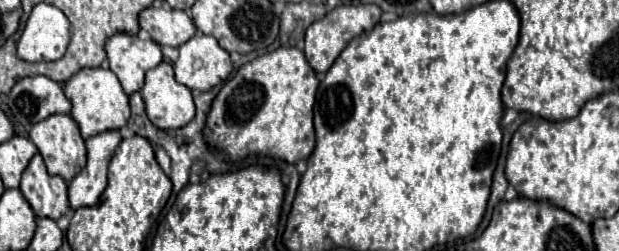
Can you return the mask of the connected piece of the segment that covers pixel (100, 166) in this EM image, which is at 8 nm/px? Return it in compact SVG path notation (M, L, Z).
M118 129L104 131L104 133L98 133L94 137L86 139L88 163L70 181L70 187L68 187L68 197L70 197L72 209L98 203L98 197L102 195L102 191L106 187L106 173L108 173L110 159L120 141L122 141L122 135Z

